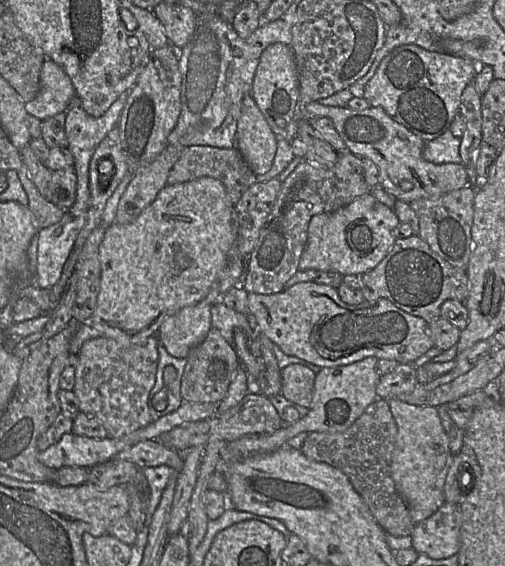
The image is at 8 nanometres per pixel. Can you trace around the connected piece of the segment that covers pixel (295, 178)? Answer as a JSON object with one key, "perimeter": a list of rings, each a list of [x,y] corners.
{"perimeter":[[[347,148],[346,151],[338,153],[337,162],[330,169],[320,168],[303,160],[281,183],[273,208],[261,227],[257,243],[248,258],[240,287],[248,293],[264,295],[284,290],[285,283],[299,270],[298,264],[307,243],[308,225],[311,218],[318,214],[336,211],[368,193],[371,193],[371,187],[364,180],[361,158],[350,153]]]}

